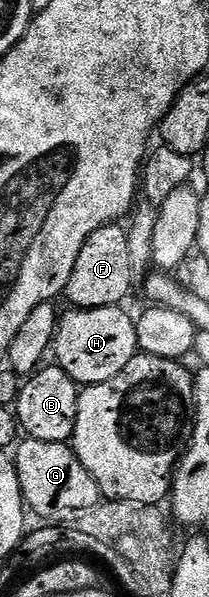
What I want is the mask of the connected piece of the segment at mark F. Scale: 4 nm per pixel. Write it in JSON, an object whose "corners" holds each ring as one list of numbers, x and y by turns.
{"corners":[[110,223,96,229,96,233,84,241,84,249,80,249,80,257,76,257,76,269,72,269,72,277,64,292,64,299,70,302,71,308,100,309,125,304,130,290,136,287,132,281,132,256,128,253,126,232,125,226]]}

